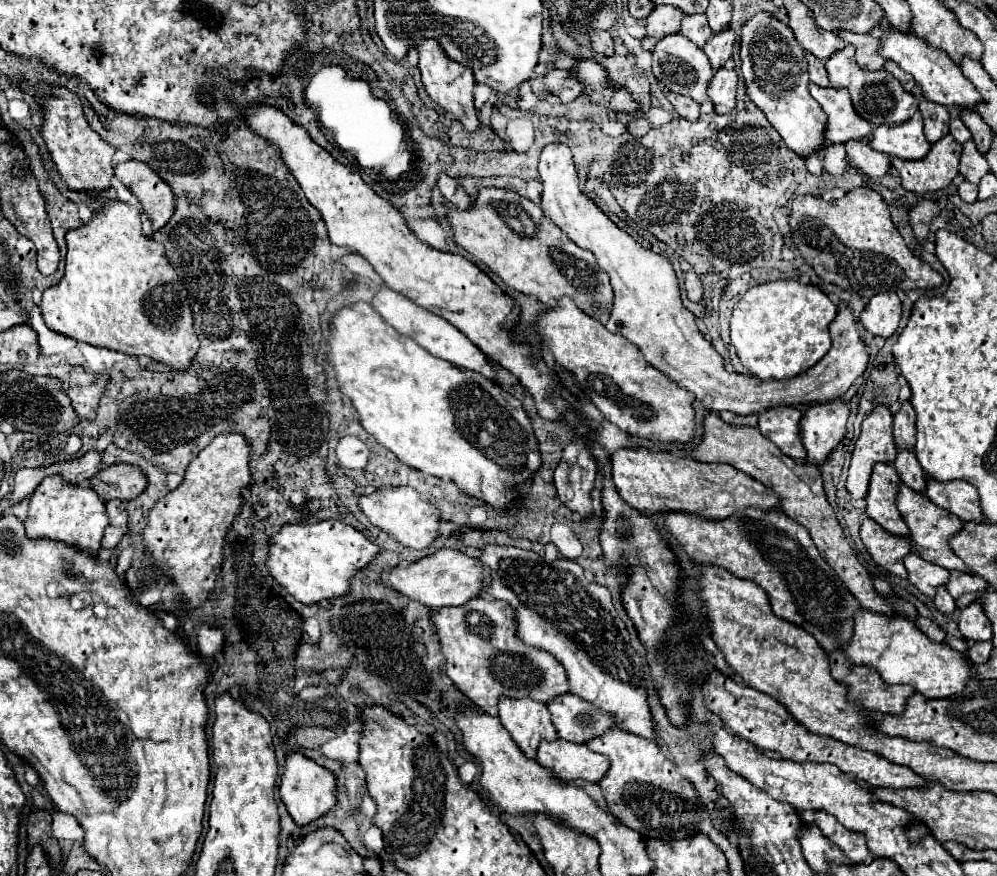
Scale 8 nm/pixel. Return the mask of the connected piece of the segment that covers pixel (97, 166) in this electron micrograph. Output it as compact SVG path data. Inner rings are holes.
M40 81L40 83L36 83L34 97L44 111L44 123L40 125L40 135L50 153L50 159L54 161L54 165L56 165L60 177L66 181L66 185L76 191L108 189L110 179L114 175L112 157L114 157L116 149L90 129L88 121L84 119L78 95L74 91L68 91L66 87L58 87L58 85ZM46 89L50 89L48 95L44 93Z

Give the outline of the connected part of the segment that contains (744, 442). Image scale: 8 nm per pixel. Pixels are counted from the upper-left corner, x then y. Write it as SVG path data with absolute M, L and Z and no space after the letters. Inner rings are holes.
M708 413L704 417L702 441L698 445L690 445L688 449L684 447L684 451L688 453L688 457L698 459L698 461L728 463L728 465L736 467L738 471L750 475L752 479L760 481L762 485L772 489L776 495L780 495L778 507L788 517L792 517L794 521L798 521L800 525L804 525L810 531L810 537L812 537L814 545L818 547L822 559L826 559L826 563L836 571L836 575L842 579L846 589L858 599L858 603L864 609L880 611L884 615L894 615L894 611L890 611L890 607L886 605L882 595L876 593L876 589L870 581L870 573L860 565L860 561L856 559L856 553L852 551L850 543L846 541L844 531L836 519L836 513L830 507L826 493L822 489L822 479L820 479L818 467L812 467L812 465L808 467L806 463L796 463L788 455L782 455L782 451L778 451L778 447L774 447L774 443L770 443L766 437L762 437L762 433L756 427L730 425L730 423L722 421L718 413Z

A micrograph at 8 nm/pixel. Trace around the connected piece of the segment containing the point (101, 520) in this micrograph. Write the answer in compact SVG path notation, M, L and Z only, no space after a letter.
M58 475L46 477L30 497L28 517L24 521L26 535L30 539L52 539L64 545L72 545L80 551L96 555L104 529L108 525L104 501L90 487L76 487L62 481Z

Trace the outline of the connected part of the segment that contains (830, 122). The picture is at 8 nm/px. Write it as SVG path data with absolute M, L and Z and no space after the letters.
M810 83L808 89L826 113L826 143L846 143L850 139L862 141L872 133L872 125L856 115L844 87L818 87L816 83Z

